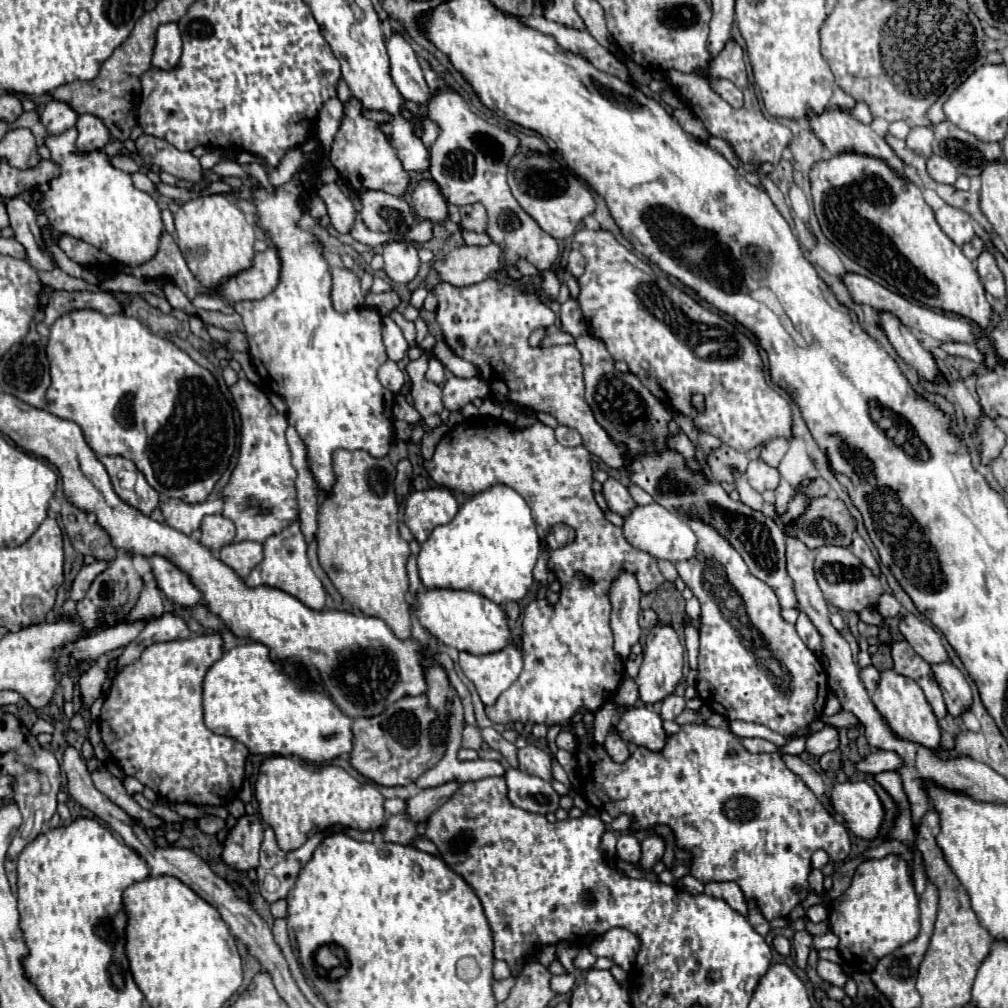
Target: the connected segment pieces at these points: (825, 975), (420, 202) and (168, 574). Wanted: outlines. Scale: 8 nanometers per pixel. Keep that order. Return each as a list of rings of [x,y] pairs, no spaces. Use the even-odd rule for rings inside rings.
[[[824,959],[818,961],[818,975],[824,981],[828,981],[828,983],[832,983],[836,987],[844,987],[846,979],[848,979],[838,963],[830,963],[830,961],[824,961]]]
[[[420,179],[412,185],[412,205],[418,217],[432,223],[444,223],[448,219],[448,201],[434,179]]]
[[[150,557],[150,567],[154,573],[154,579],[158,583],[158,589],[174,603],[180,607],[196,607],[202,599],[202,593],[190,583],[188,575],[182,573],[178,567],[174,567],[168,559],[164,557]]]

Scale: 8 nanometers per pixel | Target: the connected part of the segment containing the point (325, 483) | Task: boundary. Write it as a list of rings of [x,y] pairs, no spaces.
[[[308,153],[306,171],[300,171],[288,181],[286,185],[276,189],[276,195],[270,195],[266,189],[254,191],[254,203],[258,209],[260,223],[266,231],[266,235],[276,243],[278,255],[282,261],[282,273],[280,273],[280,285],[266,295],[260,301],[240,301],[234,307],[244,319],[244,333],[250,343],[250,357],[252,363],[262,379],[262,383],[282,395],[288,405],[288,423],[296,427],[300,439],[306,445],[308,451],[308,469],[312,471],[312,477],[316,481],[318,495],[328,497],[334,483],[336,473],[332,467],[332,453],[336,449],[348,449],[348,451],[368,451],[374,457],[388,455],[392,443],[394,443],[394,429],[392,429],[392,405],[394,405],[394,393],[384,389],[382,383],[376,377],[378,367],[388,359],[386,349],[382,343],[382,325],[380,315],[374,309],[364,311],[348,311],[348,313],[336,313],[330,303],[330,269],[322,255],[322,245],[308,233],[298,227],[298,219],[304,213],[302,203],[308,199],[310,191],[302,187],[314,171],[310,171],[318,163],[318,153]]]

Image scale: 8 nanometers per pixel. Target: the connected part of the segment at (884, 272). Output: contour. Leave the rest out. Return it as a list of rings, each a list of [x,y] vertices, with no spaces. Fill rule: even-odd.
[[[844,153],[828,161],[818,161],[810,171],[810,185],[822,233],[844,255],[848,255],[852,261],[866,267],[874,275],[882,277],[894,291],[898,291],[906,299],[914,299],[922,305],[962,315],[978,323],[980,329],[986,329],[990,325],[992,307],[986,299],[986,291],[978,277],[978,271],[974,269],[974,263],[940,229],[934,219],[934,211],[922,197],[920,187],[898,177],[884,161],[858,153]]]

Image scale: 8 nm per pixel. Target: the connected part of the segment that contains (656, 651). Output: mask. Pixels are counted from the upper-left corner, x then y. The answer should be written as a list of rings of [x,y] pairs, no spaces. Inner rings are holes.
[[[656,625],[644,647],[644,661],[640,665],[636,685],[640,689],[640,701],[646,705],[660,703],[664,697],[672,695],[676,685],[682,681],[682,663],[684,663],[684,647],[678,641],[676,631],[670,625]]]

